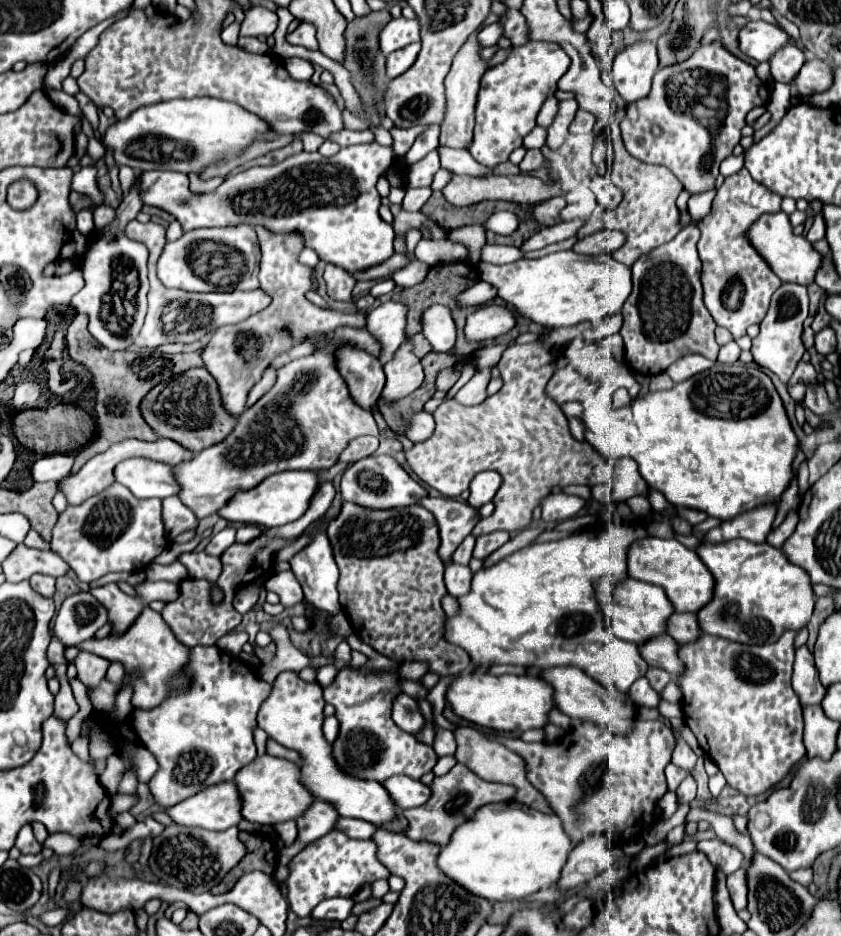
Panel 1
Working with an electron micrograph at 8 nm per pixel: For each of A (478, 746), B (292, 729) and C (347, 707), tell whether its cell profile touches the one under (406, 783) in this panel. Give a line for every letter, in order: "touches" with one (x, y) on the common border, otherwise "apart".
A: apart
B: touches (392, 797)
C: touches (401, 774)

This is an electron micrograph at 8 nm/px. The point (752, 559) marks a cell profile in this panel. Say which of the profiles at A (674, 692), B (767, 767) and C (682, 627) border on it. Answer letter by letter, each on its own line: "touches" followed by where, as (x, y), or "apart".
A: apart
B: touches (748, 644)
C: touches (699, 623)

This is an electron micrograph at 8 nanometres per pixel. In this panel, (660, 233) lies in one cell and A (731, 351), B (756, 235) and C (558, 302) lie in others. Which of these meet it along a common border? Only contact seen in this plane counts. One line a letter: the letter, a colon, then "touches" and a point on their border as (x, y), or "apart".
A: apart
B: apart
C: touches (620, 262)

